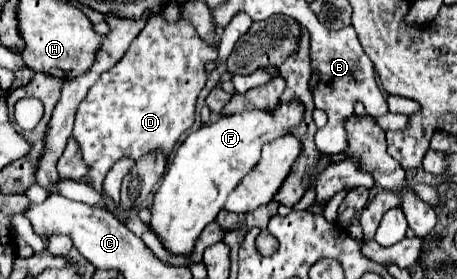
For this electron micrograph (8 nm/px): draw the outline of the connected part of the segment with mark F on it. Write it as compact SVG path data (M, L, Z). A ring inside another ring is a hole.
M293 100L287 104L279 104L271 112L251 110L243 114L221 116L217 122L201 126L197 132L189 134L173 154L171 164L151 204L149 230L161 238L165 250L173 256L189 258L203 228L217 218L225 204L225 198L259 162L263 144L271 142L273 138L285 136L291 126L297 126L301 122L301 118L303 106Z

